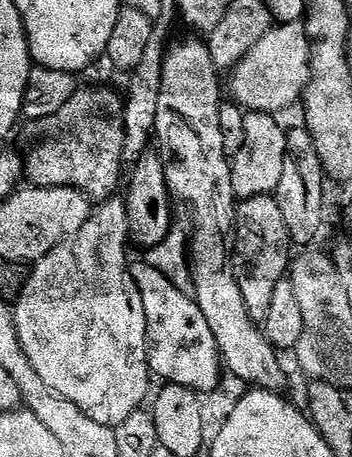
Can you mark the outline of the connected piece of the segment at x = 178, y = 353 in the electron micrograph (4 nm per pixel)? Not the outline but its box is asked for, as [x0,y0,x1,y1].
[130,261,221,393]

